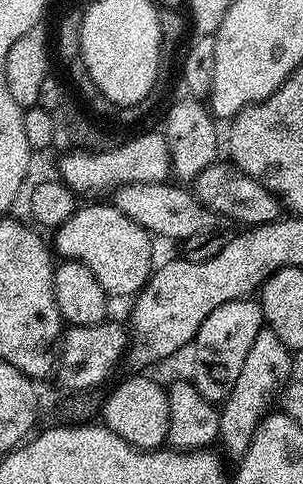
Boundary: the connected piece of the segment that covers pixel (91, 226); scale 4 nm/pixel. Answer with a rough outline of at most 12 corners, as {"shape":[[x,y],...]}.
{"shape":[[81,204],[57,254],[86,263],[109,298],[154,272],[147,229],[115,204]]}

